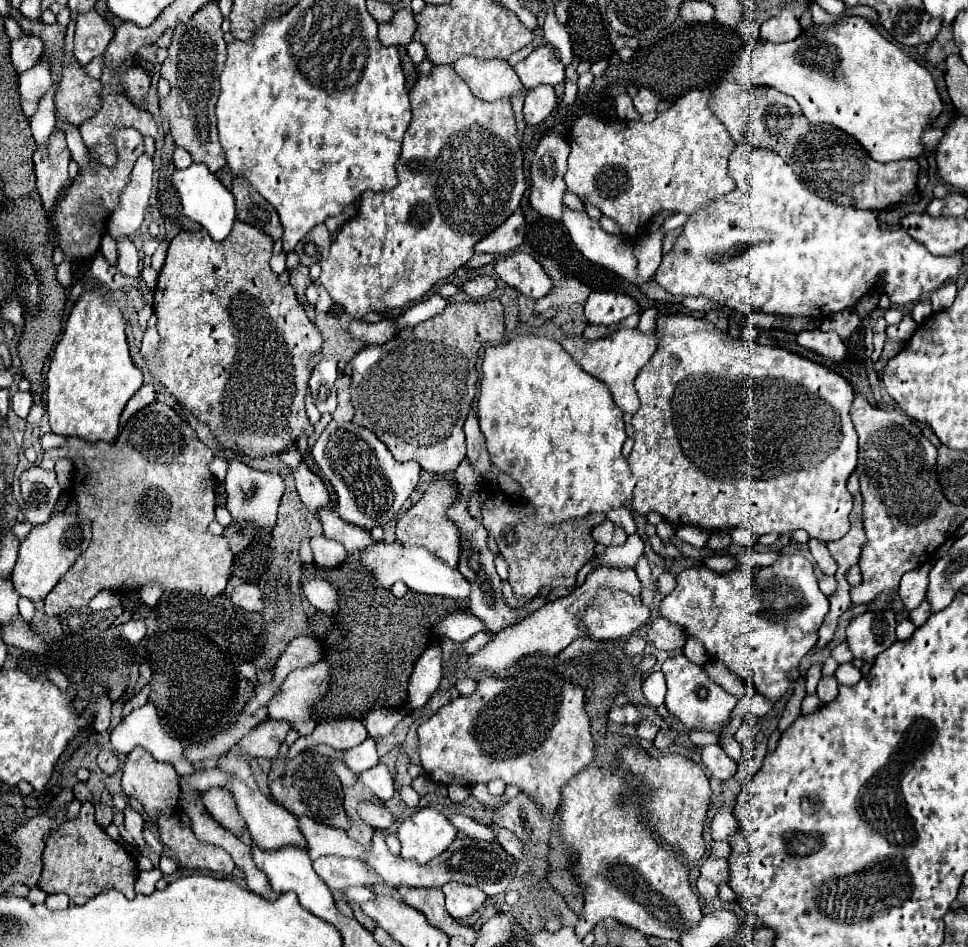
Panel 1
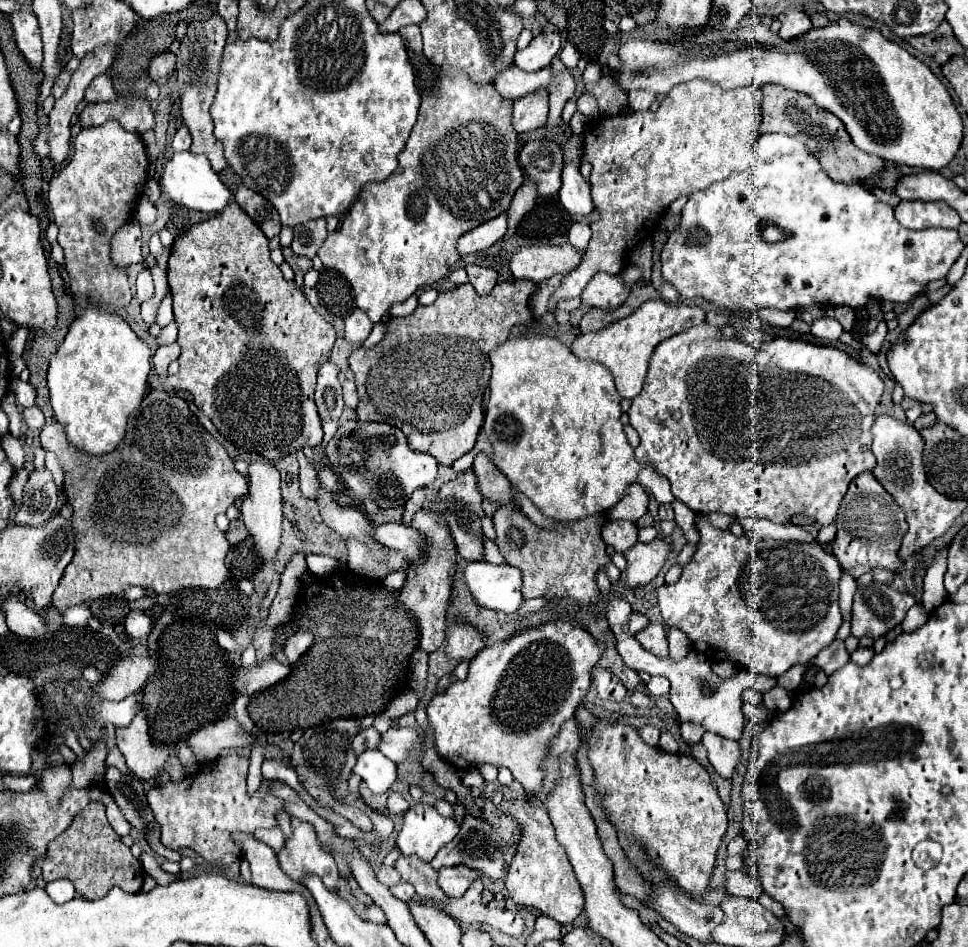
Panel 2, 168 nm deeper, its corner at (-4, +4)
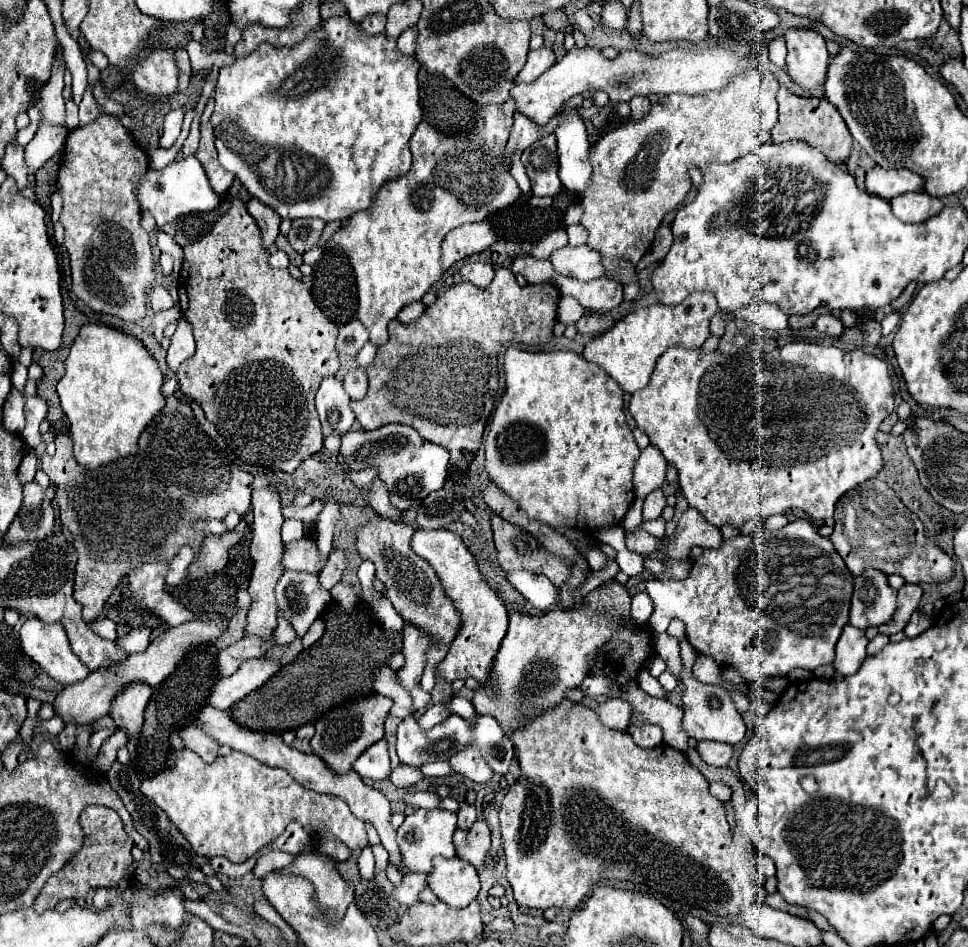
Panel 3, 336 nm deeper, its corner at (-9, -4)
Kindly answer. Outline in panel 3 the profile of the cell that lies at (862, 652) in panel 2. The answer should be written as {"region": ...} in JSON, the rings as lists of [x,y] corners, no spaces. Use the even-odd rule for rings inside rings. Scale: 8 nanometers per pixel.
{"region":[[[876,635],[876,637],[868,643],[868,647],[866,647],[868,657],[872,657],[872,655],[880,653],[880,651],[884,649],[884,645],[888,645],[888,637],[886,637],[886,635]]]}

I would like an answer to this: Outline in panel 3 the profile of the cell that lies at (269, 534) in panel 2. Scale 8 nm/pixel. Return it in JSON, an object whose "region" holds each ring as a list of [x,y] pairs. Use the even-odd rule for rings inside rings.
{"region":[[[262,487],[254,489],[252,493],[252,543],[250,543],[250,555],[254,559],[254,569],[252,569],[252,579],[248,585],[248,593],[252,597],[252,605],[248,611],[248,625],[246,625],[246,635],[260,635],[266,641],[270,641],[272,631],[276,627],[276,615],[278,615],[278,605],[276,605],[276,595],[274,587],[280,579],[282,573],[282,539],[280,539],[280,527],[284,523],[282,511],[280,511],[280,495],[274,487]]]}

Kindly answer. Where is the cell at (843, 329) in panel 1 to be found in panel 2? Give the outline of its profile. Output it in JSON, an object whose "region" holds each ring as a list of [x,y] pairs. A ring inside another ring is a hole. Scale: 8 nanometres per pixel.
{"region":[[[847,305],[829,307],[829,309],[827,309],[827,315],[833,317],[833,319],[837,319],[837,321],[843,325],[845,331],[851,331],[851,327],[853,327],[853,323],[855,323],[855,311],[853,311],[851,307],[847,307]]]}

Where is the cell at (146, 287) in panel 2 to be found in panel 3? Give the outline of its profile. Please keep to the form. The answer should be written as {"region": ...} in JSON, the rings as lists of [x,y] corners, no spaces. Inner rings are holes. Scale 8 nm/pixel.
{"region":[[[164,287],[148,289],[148,303],[150,303],[152,311],[164,311],[164,309],[170,309],[174,305],[170,293]]]}

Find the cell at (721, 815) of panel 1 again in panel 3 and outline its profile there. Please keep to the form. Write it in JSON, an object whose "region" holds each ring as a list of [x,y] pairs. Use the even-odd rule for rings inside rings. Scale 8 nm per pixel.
{"region":[[[760,855],[758,857],[758,861],[756,861],[756,869],[764,875],[764,877],[772,877],[774,875],[774,861],[770,859],[770,857],[766,857],[766,855]]]}

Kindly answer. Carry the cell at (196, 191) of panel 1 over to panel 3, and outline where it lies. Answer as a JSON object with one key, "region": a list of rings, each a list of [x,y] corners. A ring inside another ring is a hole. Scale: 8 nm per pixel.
{"region":[[[194,155],[184,157],[180,161],[174,161],[160,171],[148,169],[148,173],[142,177],[138,199],[140,199],[142,211],[148,211],[148,213],[154,215],[154,219],[158,223],[158,229],[162,229],[166,223],[170,223],[172,217],[178,217],[178,215],[184,215],[184,213],[212,211],[220,205],[220,195],[212,189],[200,161]]]}

